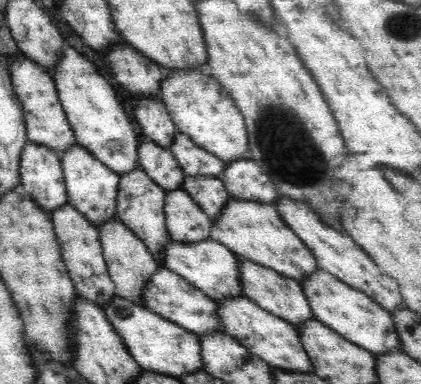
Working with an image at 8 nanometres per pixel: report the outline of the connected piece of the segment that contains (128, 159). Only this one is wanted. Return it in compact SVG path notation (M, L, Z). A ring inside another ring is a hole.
M67 44L54 71L52 76L58 97L77 144L119 176L139 168L138 148L142 137L135 133L136 124L127 119L115 90L97 72L93 63Z

